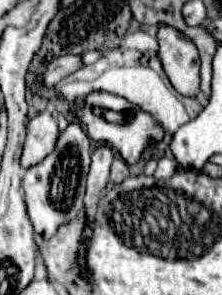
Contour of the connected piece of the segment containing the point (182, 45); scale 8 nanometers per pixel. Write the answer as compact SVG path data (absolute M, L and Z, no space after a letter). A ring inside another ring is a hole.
M159 26L157 30L159 58L173 88L183 96L199 94L199 52L191 38L183 36L173 26Z

